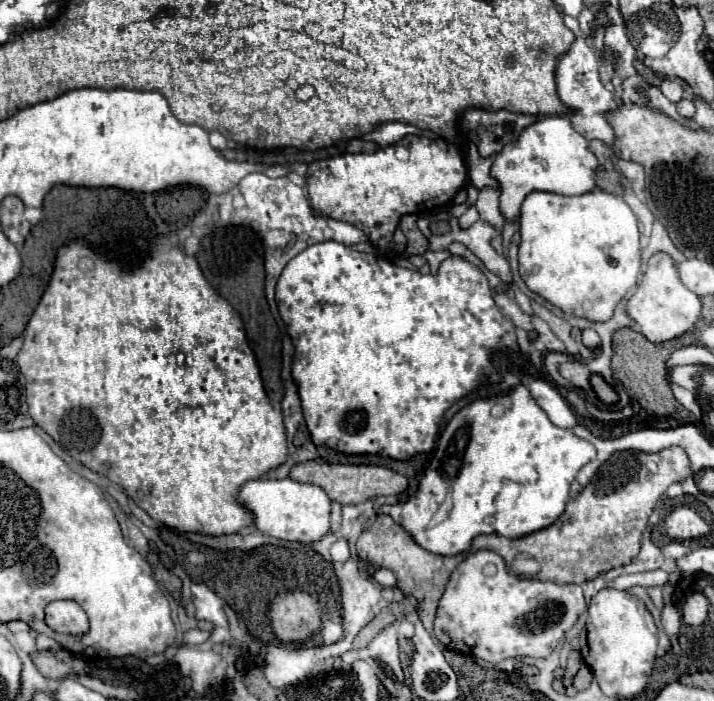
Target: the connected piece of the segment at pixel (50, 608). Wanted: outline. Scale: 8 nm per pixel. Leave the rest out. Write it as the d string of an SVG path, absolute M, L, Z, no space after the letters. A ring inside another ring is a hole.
M54 600L46 606L46 624L58 634L80 636L88 632L88 616L74 600Z

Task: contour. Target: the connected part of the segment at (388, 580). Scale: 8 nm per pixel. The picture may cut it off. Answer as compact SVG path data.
M378 568L372 576L380 586L394 586L396 584L396 576L388 570L388 568Z

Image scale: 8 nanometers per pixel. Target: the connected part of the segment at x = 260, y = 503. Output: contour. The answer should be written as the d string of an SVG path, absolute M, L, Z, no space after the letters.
M248 480L240 492L238 502L246 506L254 516L254 526L262 534L270 534L280 540L290 542L314 542L320 540L330 530L330 498L320 486L284 480Z

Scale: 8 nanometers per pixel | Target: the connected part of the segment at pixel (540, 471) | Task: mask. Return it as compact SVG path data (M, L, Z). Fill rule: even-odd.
M526 386L514 388L506 396L480 398L462 408L444 428L438 440L438 448L424 472L420 486L412 498L402 504L382 506L380 512L390 514L418 546L432 554L454 556L470 548L472 540L480 534L502 534L506 538L520 538L542 528L548 528L564 512L570 498L570 484L578 470L596 456L596 448L574 436L570 430L554 426L546 412L534 402ZM448 502L450 510L444 520L434 520L442 504Z

